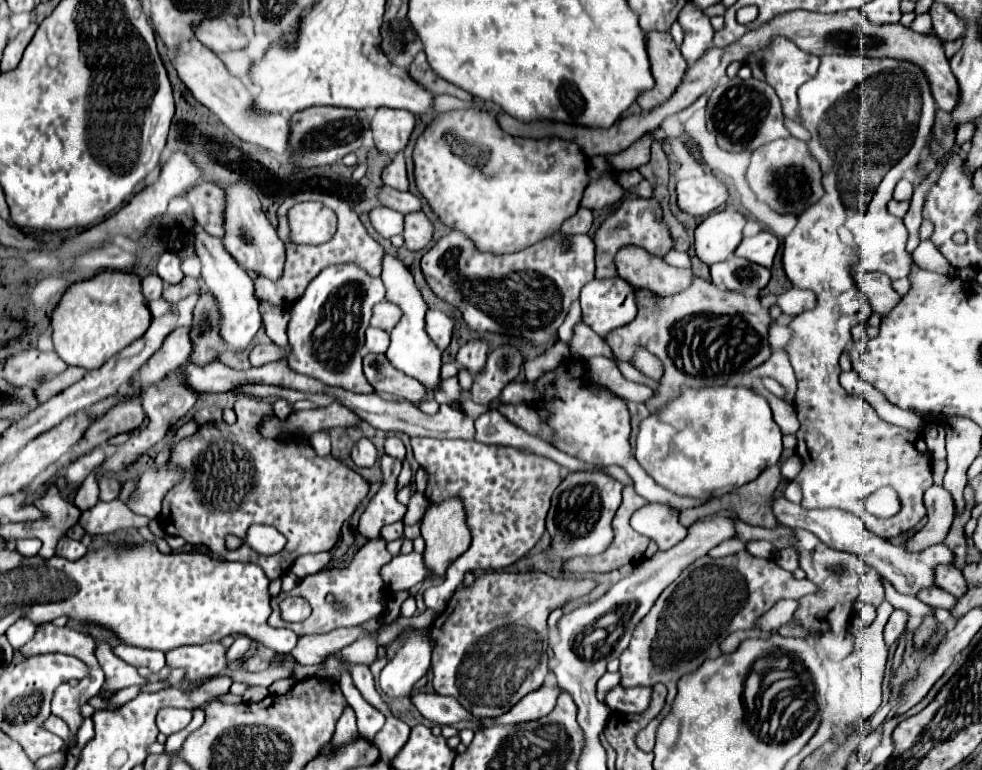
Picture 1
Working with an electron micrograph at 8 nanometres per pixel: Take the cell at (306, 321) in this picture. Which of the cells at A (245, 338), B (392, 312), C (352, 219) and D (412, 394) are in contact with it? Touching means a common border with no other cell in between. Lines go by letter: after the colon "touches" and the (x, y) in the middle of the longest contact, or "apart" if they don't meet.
A: apart
B: touches (371, 311)
C: touches (331, 266)
D: touches (365, 374)

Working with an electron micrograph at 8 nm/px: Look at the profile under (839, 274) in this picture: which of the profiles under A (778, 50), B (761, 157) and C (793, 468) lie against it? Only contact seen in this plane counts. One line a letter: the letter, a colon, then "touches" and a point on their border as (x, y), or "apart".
A: touches (801, 85)
B: touches (820, 179)
C: touches (801, 465)

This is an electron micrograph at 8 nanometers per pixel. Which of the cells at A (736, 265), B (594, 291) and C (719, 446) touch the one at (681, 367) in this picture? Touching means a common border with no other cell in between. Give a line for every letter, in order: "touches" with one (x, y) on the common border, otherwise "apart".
A: touches (731, 290)
B: touches (630, 321)
C: touches (682, 392)

